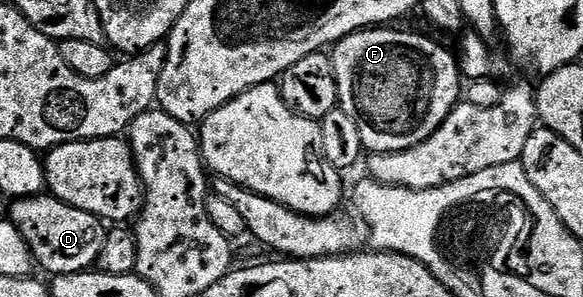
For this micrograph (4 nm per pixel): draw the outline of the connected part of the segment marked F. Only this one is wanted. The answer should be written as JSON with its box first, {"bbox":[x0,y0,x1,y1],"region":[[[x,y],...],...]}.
{"bbox":[332,28,464,152],"region":[[[367,28],[344,36],[332,47],[338,104],[340,109],[360,128],[362,145],[367,151],[400,152],[428,140],[460,101],[464,82],[460,77],[460,62],[438,42],[422,34],[409,34],[398,28]]]}

